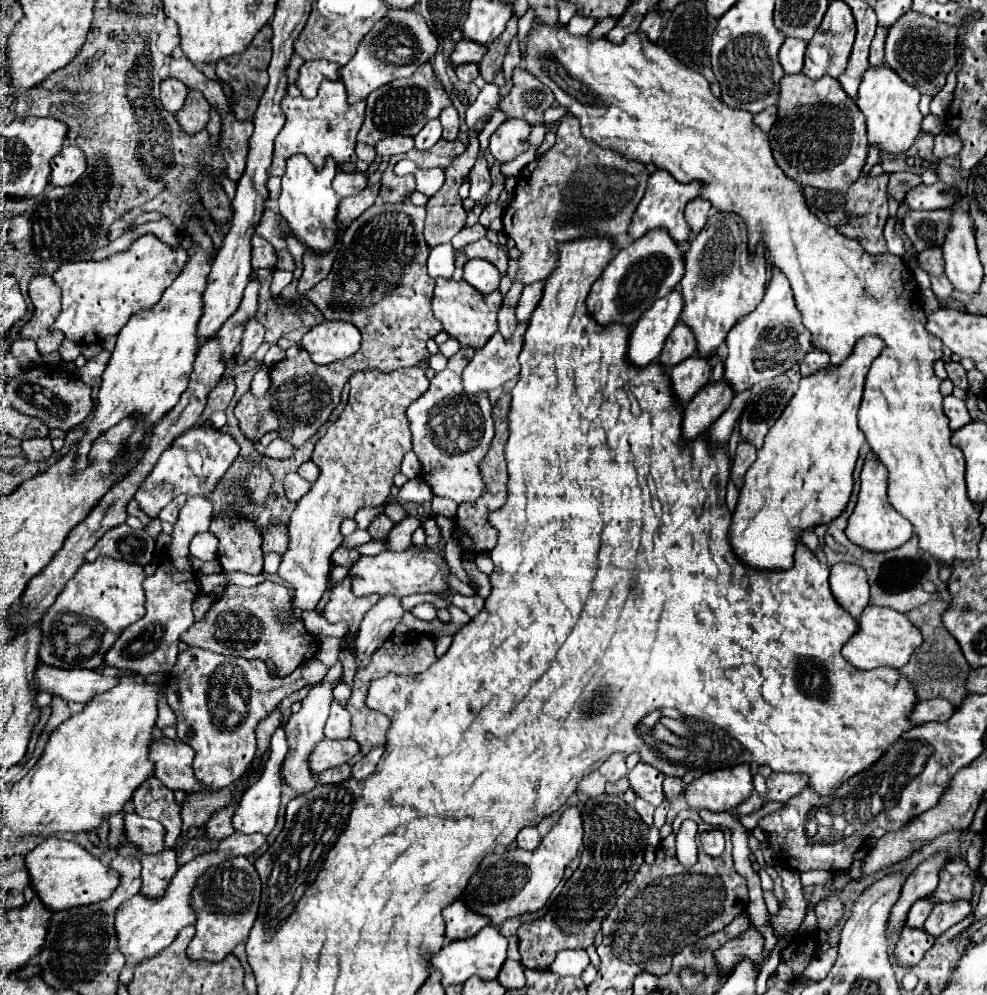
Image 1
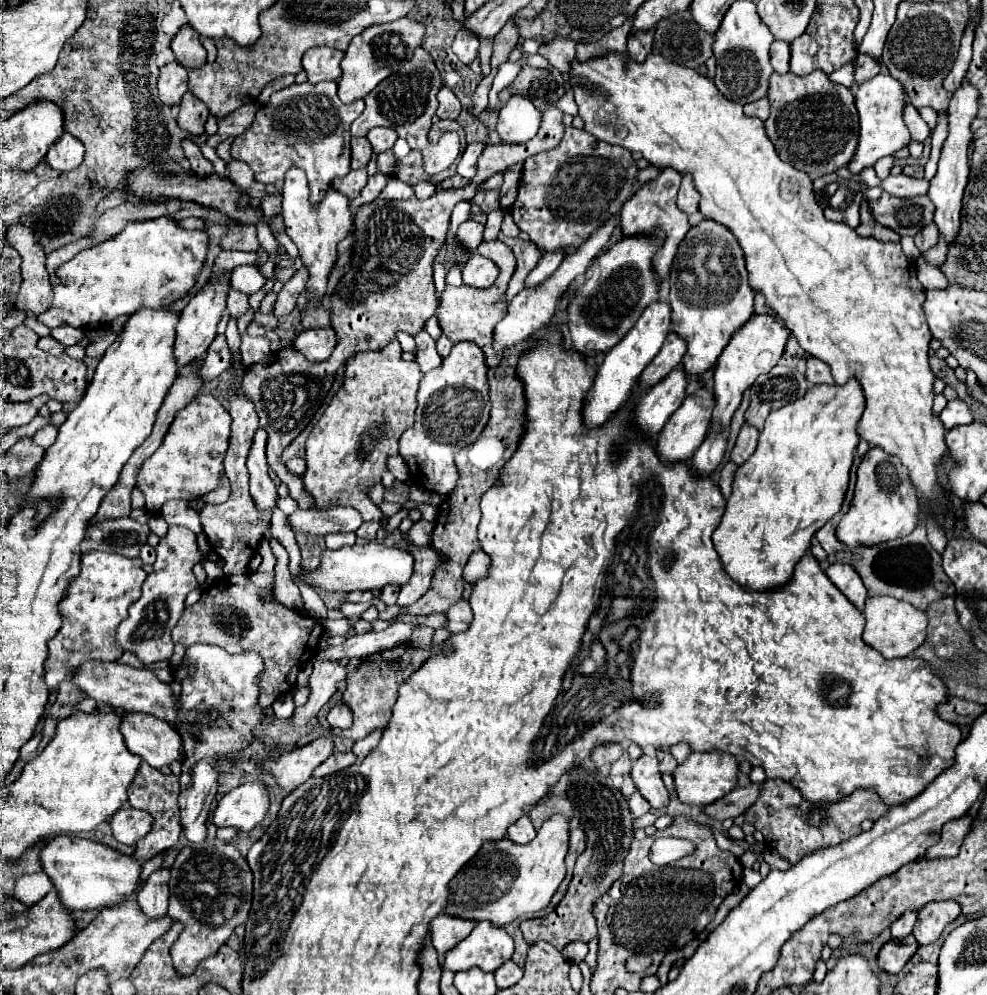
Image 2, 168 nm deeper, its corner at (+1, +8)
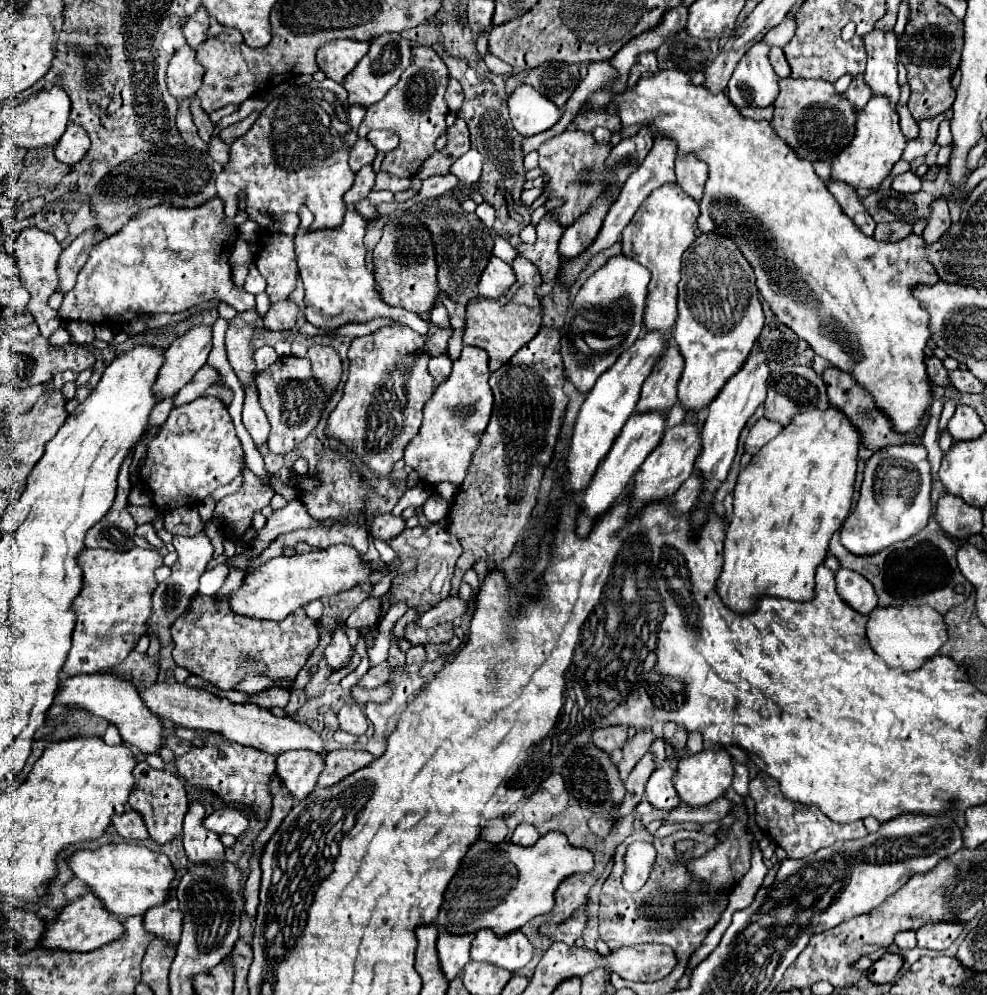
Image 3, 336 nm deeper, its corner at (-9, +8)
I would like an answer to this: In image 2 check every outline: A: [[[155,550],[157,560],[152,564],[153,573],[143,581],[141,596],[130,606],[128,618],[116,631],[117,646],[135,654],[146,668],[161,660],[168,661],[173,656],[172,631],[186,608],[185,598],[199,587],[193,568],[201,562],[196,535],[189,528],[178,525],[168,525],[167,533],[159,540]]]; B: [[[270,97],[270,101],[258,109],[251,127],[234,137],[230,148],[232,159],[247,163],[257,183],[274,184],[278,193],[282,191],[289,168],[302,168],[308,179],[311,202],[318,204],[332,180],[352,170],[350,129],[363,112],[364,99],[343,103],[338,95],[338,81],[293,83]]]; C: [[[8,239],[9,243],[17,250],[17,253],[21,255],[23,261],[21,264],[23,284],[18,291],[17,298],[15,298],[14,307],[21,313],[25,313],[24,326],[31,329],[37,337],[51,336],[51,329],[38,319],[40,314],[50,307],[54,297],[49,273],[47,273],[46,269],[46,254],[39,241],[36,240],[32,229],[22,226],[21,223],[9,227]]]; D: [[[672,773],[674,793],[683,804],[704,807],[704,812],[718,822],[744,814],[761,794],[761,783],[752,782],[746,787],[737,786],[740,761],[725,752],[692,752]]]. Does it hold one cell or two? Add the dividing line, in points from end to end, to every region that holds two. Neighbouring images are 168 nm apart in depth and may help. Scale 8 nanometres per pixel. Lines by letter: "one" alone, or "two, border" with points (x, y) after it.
A: one
B: one
C: one
D: two, border (737, 786), (719, 799), (703, 806)

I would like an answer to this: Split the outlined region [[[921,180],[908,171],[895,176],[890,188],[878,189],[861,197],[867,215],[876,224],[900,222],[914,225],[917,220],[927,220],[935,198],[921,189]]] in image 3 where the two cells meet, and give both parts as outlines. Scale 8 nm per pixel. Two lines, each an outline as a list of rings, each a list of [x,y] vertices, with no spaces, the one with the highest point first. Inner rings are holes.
[[[908,171],[895,176],[891,181],[891,188],[902,194],[916,193],[922,190],[921,180],[922,178],[919,178],[915,173]]]
[[[890,187],[872,191],[860,200],[876,224],[900,222],[914,225],[917,220],[928,219],[935,198],[923,190],[902,194]]]

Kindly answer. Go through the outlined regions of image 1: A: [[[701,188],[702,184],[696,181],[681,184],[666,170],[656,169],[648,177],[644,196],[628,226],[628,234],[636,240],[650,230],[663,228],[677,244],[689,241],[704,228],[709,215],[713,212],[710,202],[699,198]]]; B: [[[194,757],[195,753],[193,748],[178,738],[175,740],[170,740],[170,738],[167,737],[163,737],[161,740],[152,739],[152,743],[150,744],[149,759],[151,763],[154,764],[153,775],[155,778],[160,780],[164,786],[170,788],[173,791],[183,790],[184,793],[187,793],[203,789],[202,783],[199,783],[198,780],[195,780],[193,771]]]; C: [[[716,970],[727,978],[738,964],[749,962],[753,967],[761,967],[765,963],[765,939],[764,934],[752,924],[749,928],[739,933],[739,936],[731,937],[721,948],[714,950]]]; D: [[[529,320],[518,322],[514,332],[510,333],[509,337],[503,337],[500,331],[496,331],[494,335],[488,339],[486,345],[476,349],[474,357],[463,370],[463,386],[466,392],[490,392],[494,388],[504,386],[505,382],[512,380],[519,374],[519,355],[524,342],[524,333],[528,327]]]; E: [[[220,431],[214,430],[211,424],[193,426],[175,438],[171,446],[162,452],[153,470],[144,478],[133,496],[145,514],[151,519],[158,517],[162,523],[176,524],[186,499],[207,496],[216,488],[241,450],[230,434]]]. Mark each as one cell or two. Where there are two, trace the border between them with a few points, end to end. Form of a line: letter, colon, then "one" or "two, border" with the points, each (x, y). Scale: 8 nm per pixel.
A: two, border (698, 197), (694, 197), (682, 209), (683, 217), (692, 235)
B: one
C: one
D: one
E: two, border (188, 497), (185, 494), (179, 494), (157, 516)

